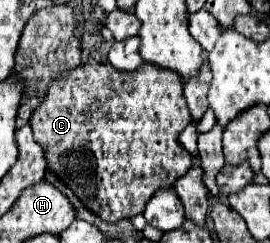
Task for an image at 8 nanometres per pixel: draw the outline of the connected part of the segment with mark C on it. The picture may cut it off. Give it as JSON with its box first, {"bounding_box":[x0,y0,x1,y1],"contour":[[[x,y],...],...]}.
{"bounding_box":[30,60,192,222],"contour":[[[90,60],[76,72],[58,78],[46,94],[46,100],[30,116],[34,138],[42,144],[50,170],[56,172],[76,196],[106,222],[132,218],[144,212],[146,200],[158,188],[170,188],[176,176],[190,168],[190,154],[180,144],[180,132],[190,124],[192,116],[182,94],[182,78],[178,72],[154,64],[142,64],[134,72],[122,72],[110,64]]]}

